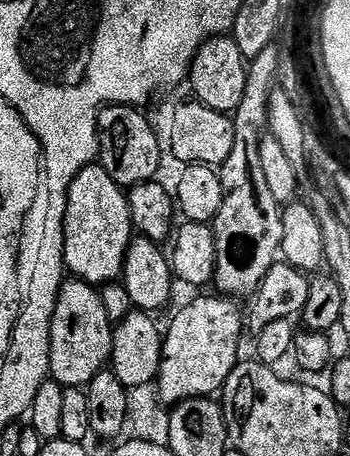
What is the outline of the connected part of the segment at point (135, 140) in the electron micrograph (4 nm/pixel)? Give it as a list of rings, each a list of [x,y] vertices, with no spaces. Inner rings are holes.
[[[107,105],[98,119],[100,156],[98,163],[121,187],[146,183],[157,176],[160,169],[160,141],[152,125],[143,117],[139,108],[131,105]]]

